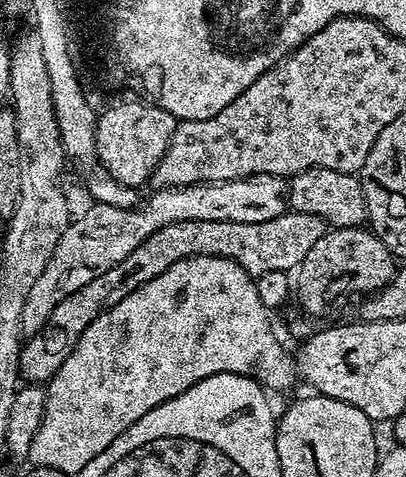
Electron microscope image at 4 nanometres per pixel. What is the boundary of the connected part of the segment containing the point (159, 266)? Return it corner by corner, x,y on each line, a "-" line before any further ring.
286,212
282,216
278,216
274,220
263,222
262,224
176,222
172,226
162,228
150,235
141,246
134,248
134,252
130,252
130,256
126,256
126,260
122,260
114,268
102,272
94,280
90,280
90,284
86,284
86,288
82,288
78,292
66,296
66,300
62,300
62,304
58,304
54,308
54,312
48,318
47,325
38,331
37,334
31,335
21,345
21,379
28,384
47,384
51,382
52,377
58,372
58,368
62,368
62,360
66,360
66,356
74,348
74,344
78,344
82,332
86,332
86,328
90,328
92,321
102,311
108,309
109,306
118,304
118,300
130,296
130,292
134,292
142,284
146,284
154,276
158,276
164,272
170,264
174,264
178,260
193,258
194,256
218,256
219,258
234,260
246,273
253,276
259,276
266,272
282,272
283,270
292,272
299,267
300,262
306,256
306,252
310,252
310,248
314,248
314,243
322,240
325,229
326,223
324,219
313,214
297,214
295,212

